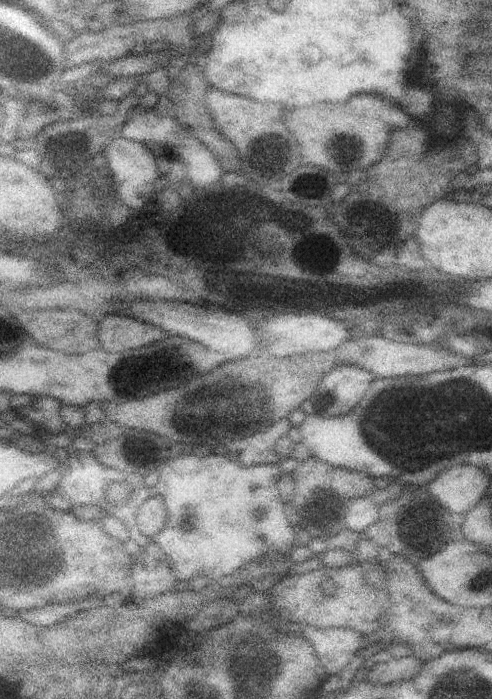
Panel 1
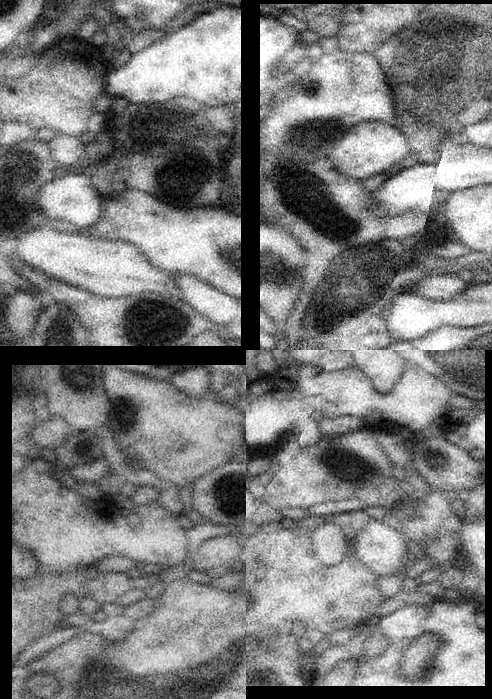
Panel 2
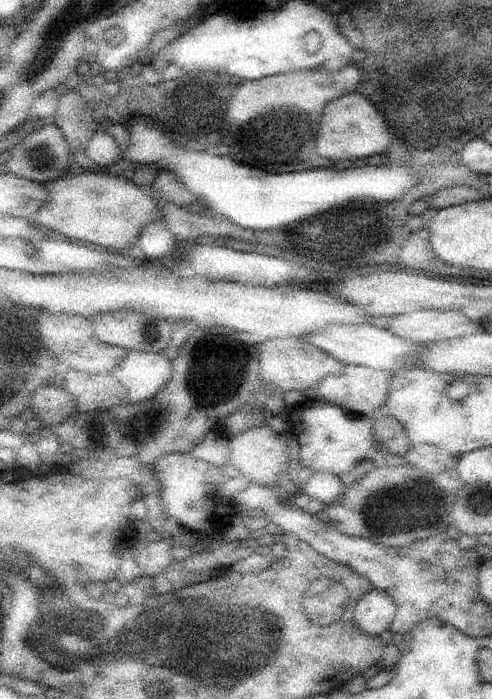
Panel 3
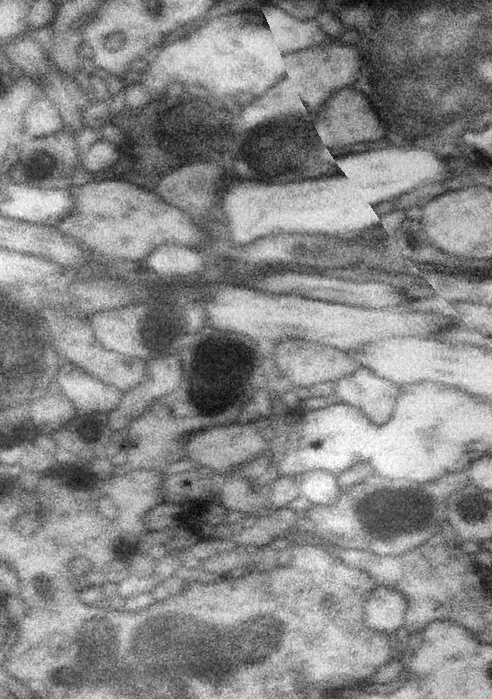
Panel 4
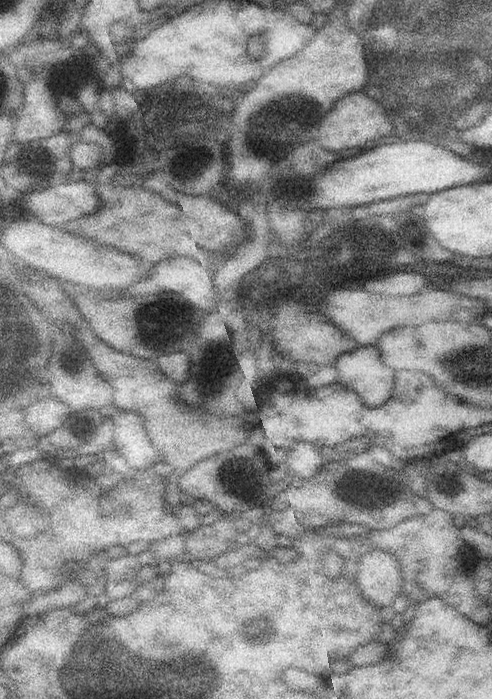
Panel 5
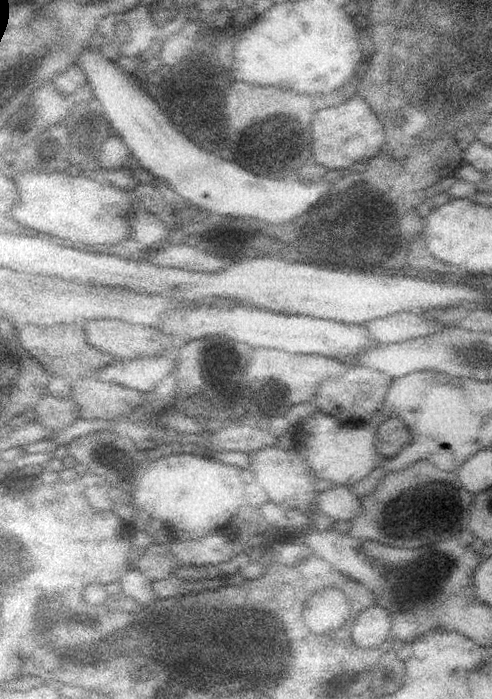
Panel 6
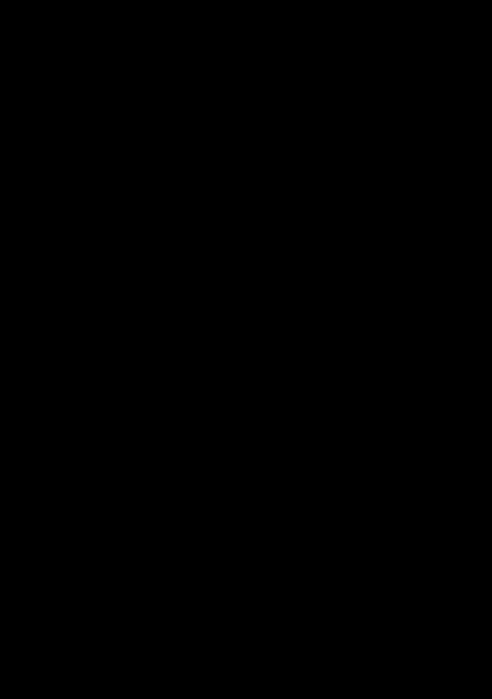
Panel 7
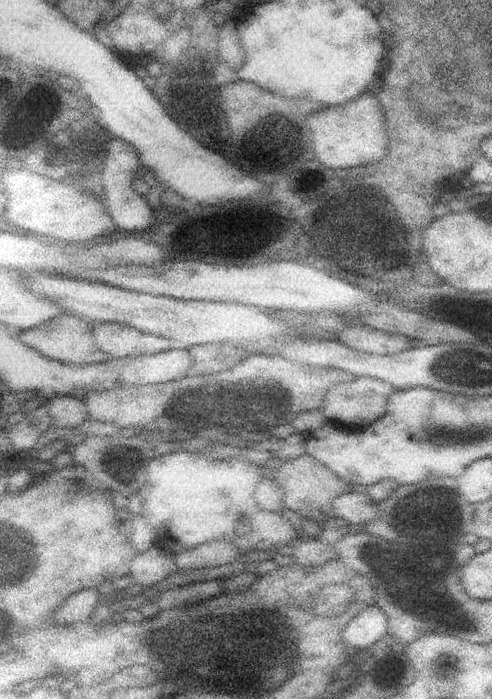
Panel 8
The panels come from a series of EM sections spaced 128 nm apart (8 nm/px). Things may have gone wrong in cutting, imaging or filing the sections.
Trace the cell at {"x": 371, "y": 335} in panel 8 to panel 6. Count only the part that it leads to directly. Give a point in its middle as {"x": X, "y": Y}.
{"x": 395, "y": 330}

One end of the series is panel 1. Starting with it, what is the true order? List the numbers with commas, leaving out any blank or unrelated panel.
1, 8, 6, 3, 4, 5, 2

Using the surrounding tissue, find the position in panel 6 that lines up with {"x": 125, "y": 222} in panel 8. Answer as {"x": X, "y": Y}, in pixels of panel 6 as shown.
{"x": 123, "y": 221}

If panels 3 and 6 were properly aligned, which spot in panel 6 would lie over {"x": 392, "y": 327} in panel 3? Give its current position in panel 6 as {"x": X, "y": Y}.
{"x": 392, "y": 326}

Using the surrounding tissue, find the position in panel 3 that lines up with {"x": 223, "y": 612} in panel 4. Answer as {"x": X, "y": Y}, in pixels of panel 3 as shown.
{"x": 218, "y": 604}

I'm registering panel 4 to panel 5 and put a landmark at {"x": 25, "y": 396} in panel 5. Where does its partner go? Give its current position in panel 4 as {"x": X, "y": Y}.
{"x": 27, "y": 396}

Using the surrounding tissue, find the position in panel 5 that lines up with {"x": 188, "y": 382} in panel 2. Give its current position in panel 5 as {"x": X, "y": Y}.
{"x": 185, "y": 363}

